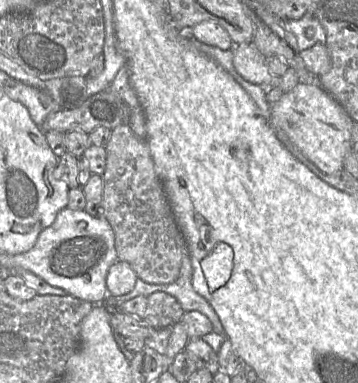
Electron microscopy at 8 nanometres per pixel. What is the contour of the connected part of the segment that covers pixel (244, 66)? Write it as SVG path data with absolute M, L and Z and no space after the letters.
M252 42L234 45L233 51L233 64L241 77L262 87L277 87L279 77L271 73L267 58Z

